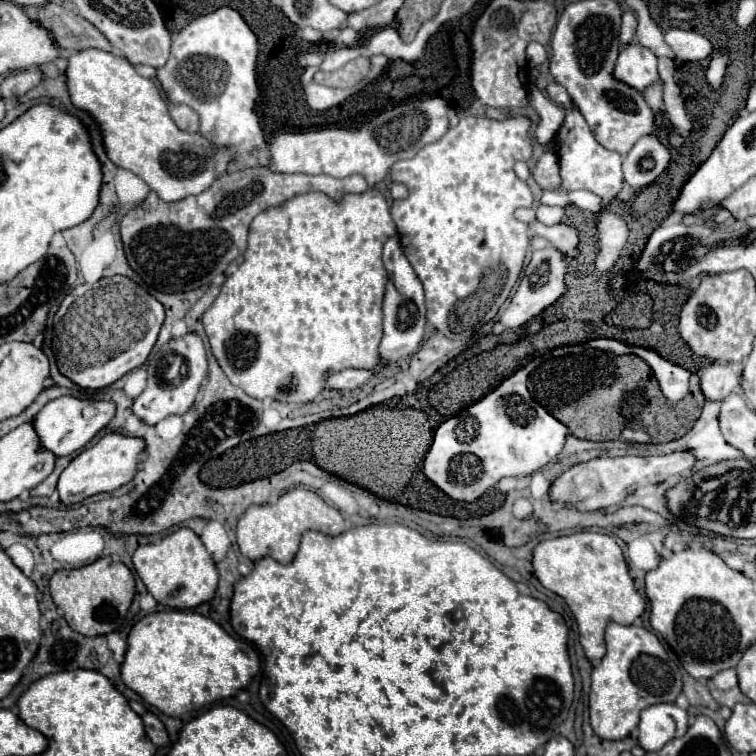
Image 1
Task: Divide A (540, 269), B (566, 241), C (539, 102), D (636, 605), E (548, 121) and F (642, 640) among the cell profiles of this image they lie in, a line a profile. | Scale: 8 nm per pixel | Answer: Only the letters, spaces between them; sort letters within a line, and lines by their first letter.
A
B
C E
D
F

